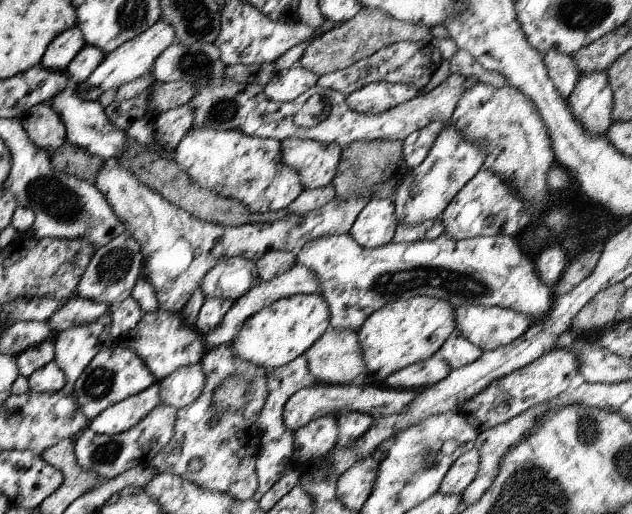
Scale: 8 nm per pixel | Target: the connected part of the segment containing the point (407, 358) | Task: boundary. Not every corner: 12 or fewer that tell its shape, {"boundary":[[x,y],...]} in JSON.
{"boundary":[[417,295],[357,332],[385,380],[432,357],[457,329],[449,301]]}

